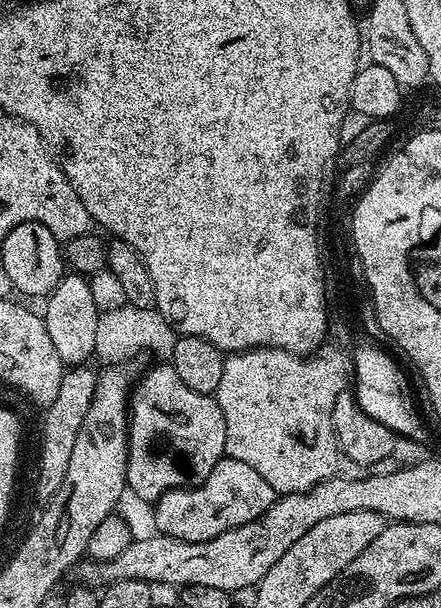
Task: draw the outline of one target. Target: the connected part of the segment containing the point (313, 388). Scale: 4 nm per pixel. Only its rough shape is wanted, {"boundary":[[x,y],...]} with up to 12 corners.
{"boundary":[[244,349],[225,454],[276,494],[361,479],[333,427],[352,354]]}

